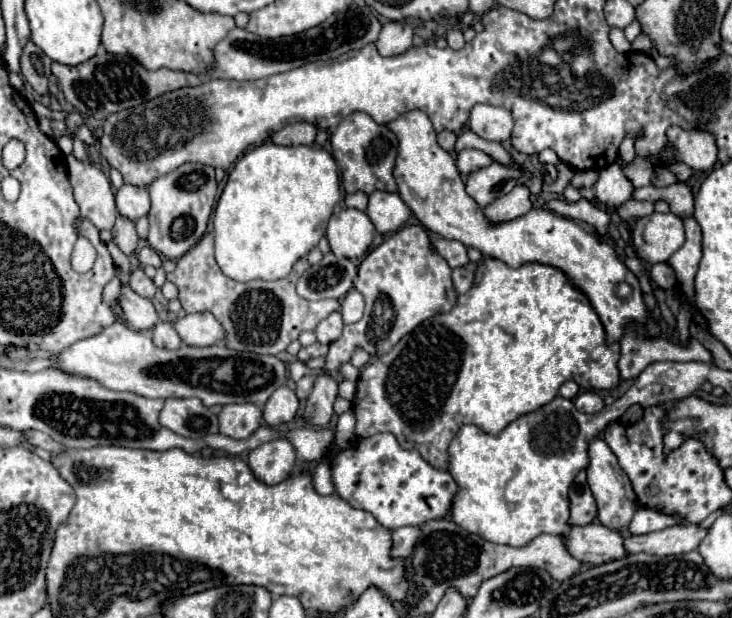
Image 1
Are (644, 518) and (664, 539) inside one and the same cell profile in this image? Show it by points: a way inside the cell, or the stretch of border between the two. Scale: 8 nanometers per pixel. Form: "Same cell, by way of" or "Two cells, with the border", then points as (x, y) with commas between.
Two cells, with the border (626, 532), (630, 533), (630, 535), (645, 535), (670, 528), (671, 526), (680, 525)

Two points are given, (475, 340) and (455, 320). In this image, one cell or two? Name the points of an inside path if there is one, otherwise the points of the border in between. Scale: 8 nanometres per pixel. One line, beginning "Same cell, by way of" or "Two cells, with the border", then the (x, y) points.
Same cell, by way of (464, 333)

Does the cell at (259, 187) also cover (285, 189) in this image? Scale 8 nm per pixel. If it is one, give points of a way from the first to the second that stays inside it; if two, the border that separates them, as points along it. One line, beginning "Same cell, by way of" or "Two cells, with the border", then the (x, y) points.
Same cell, by way of (279, 206)

